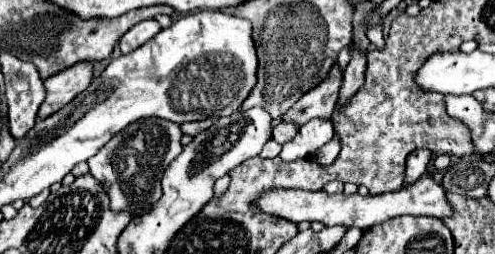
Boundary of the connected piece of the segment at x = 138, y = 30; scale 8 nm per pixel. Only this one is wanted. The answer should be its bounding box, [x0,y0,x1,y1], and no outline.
[119,20,161,54]

